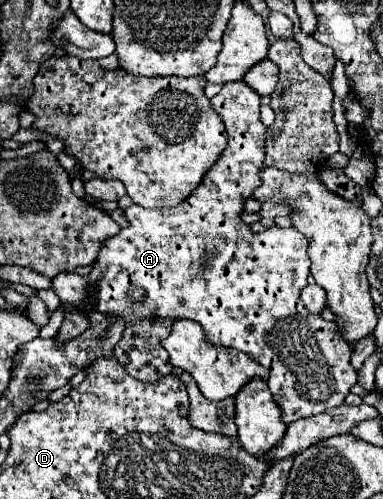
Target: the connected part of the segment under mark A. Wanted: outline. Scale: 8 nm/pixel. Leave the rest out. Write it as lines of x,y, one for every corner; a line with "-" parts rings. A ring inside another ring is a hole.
244,81
226,83
222,91
210,99
210,103
212,109
224,119
228,145
220,159
204,175
196,191
192,191
192,195
176,207
140,209
140,205
130,205
124,209
130,227
122,229
120,235
110,237
102,245
88,279
76,277
76,273
60,273
52,279
52,289
62,303
100,311
110,319
110,323
116,319
134,323
136,319
150,317
198,321
210,343
244,351
270,371
268,387
276,403
282,407
284,423
292,423
344,403
350,387
356,383
356,371
350,363
352,347
340,339
336,323
310,315
300,303
300,291
308,285
312,265
304,235
294,227
280,226
254,233
249,225
240,221
244,201
260,185
258,173
264,167
266,125
260,121
260,93
256,93
-
134,289
144,291
142,301
134,301
130,297

